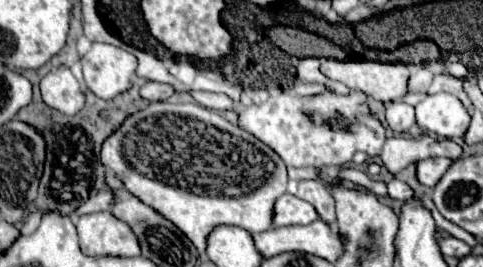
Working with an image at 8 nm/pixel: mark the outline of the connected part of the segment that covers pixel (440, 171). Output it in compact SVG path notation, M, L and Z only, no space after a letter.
M427 158L427 160L419 160L417 168L415 168L415 176L423 186L433 186L437 184L437 180L445 174L445 168L449 168L451 160L449 158Z

